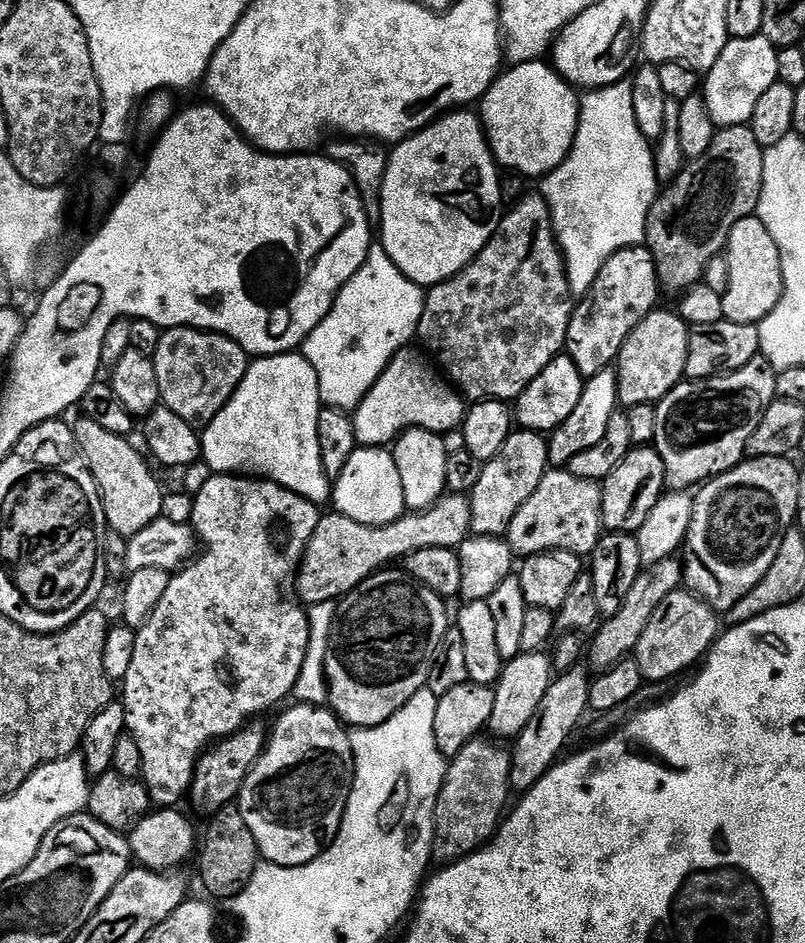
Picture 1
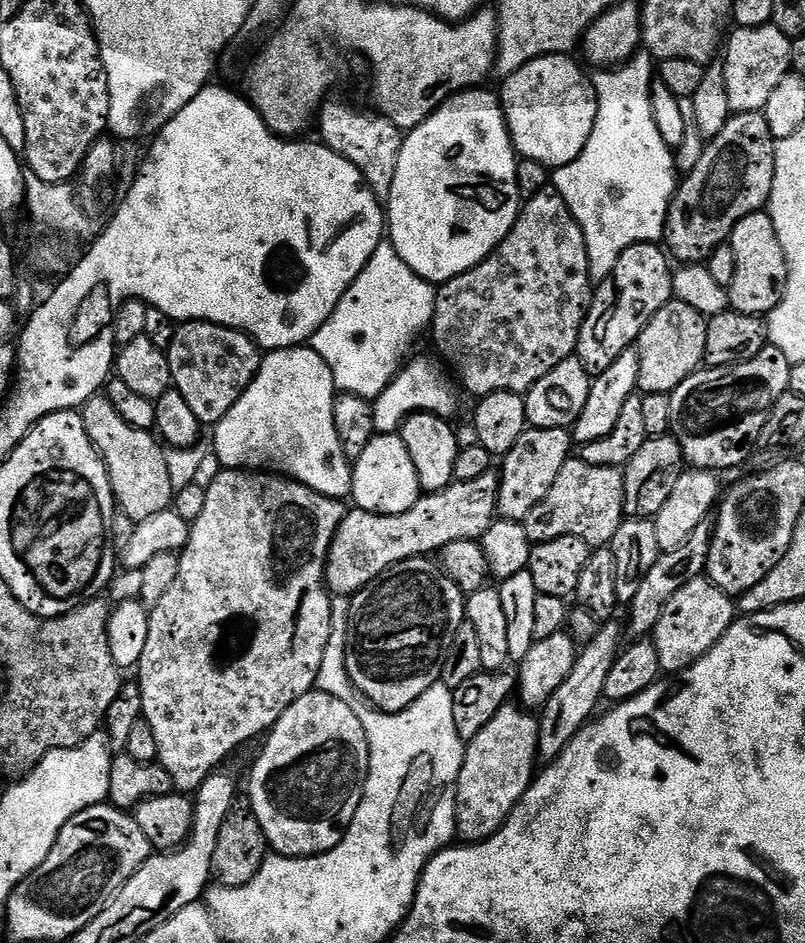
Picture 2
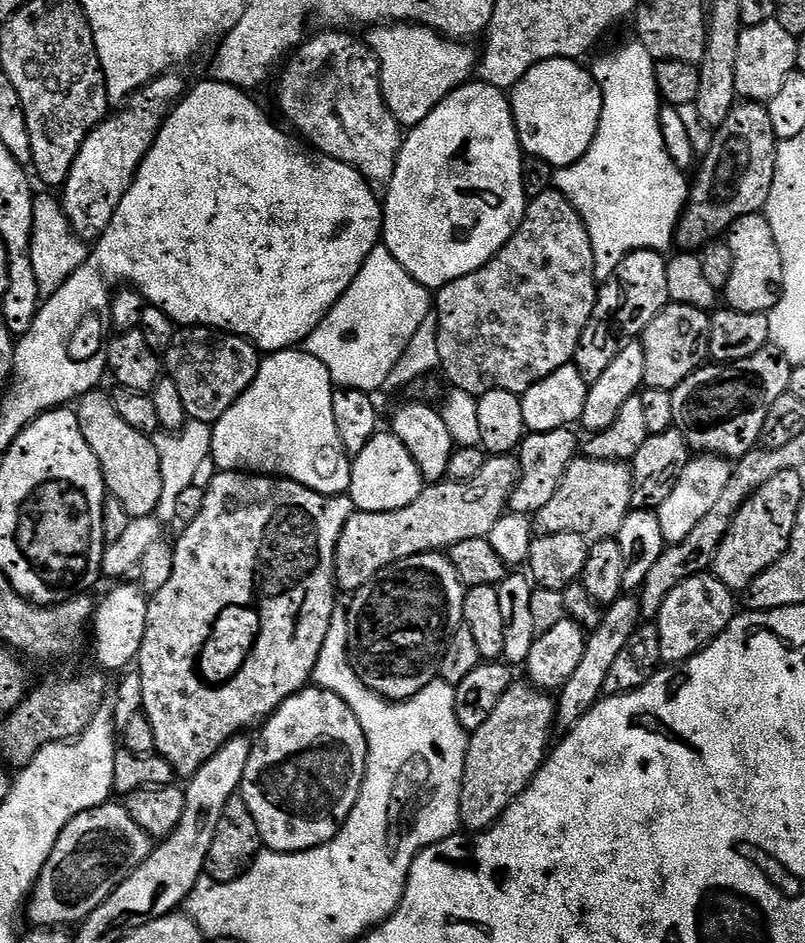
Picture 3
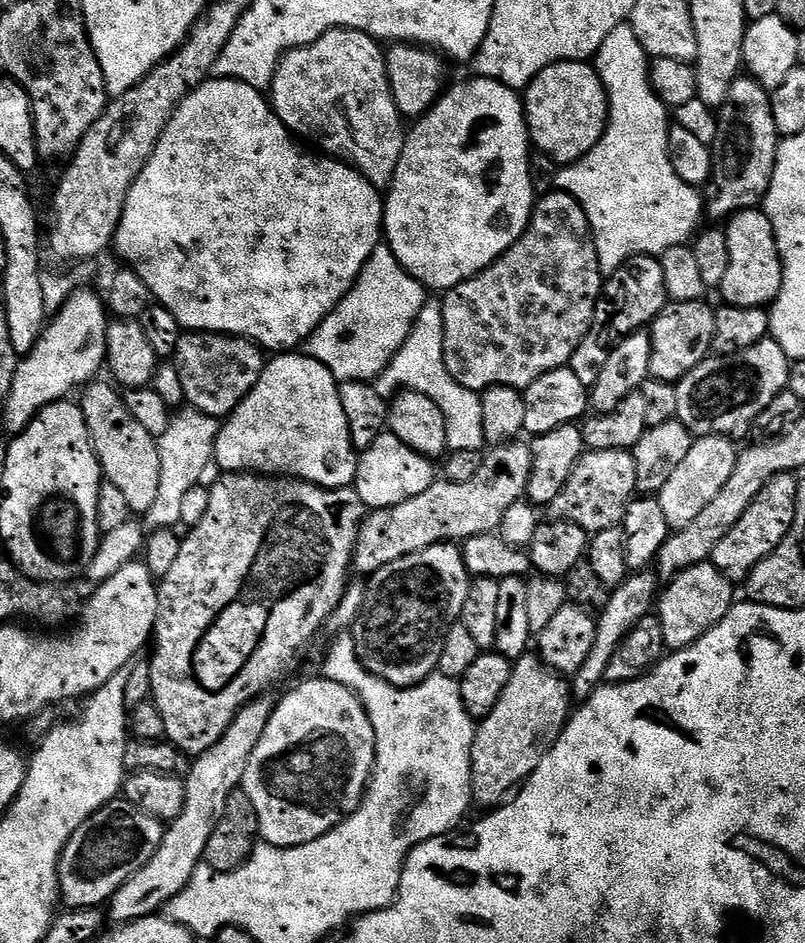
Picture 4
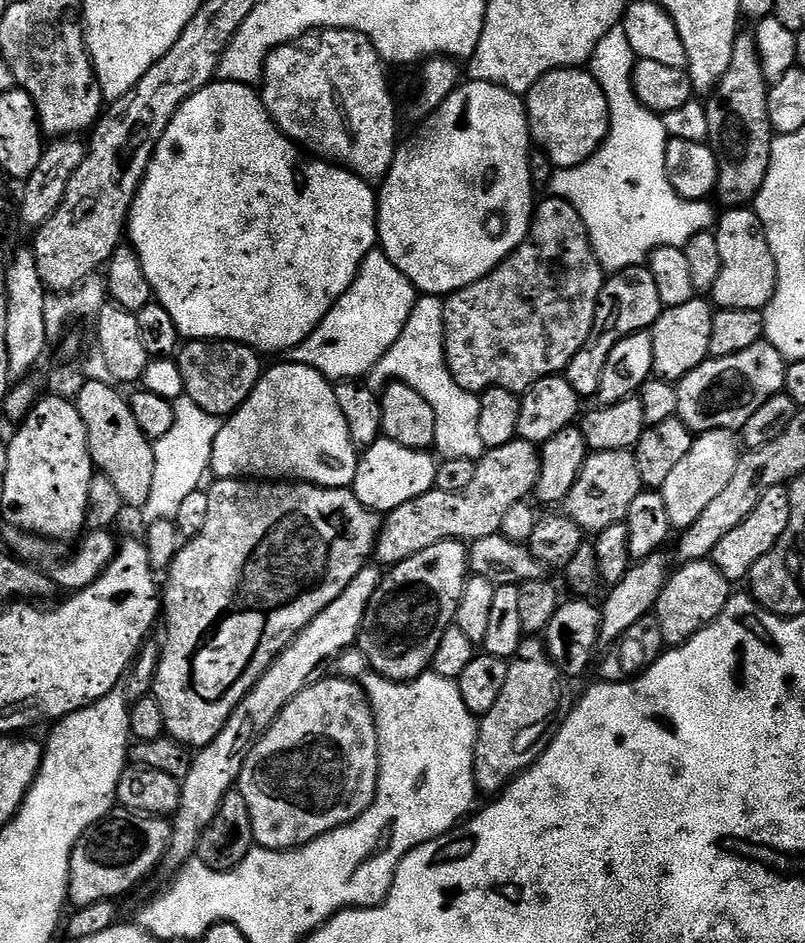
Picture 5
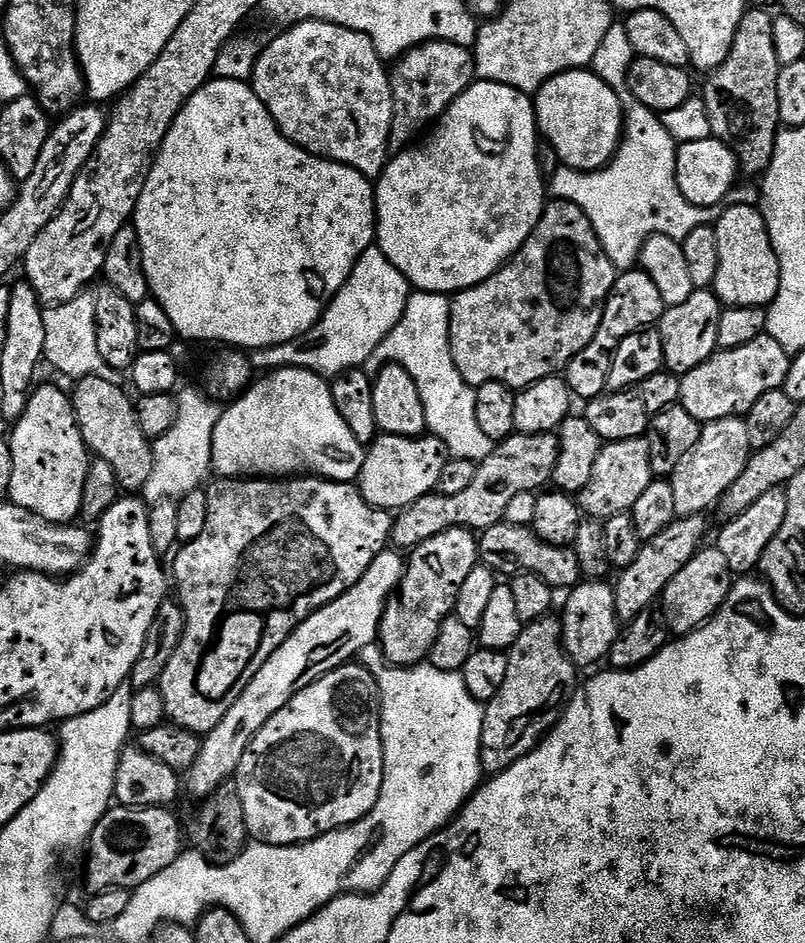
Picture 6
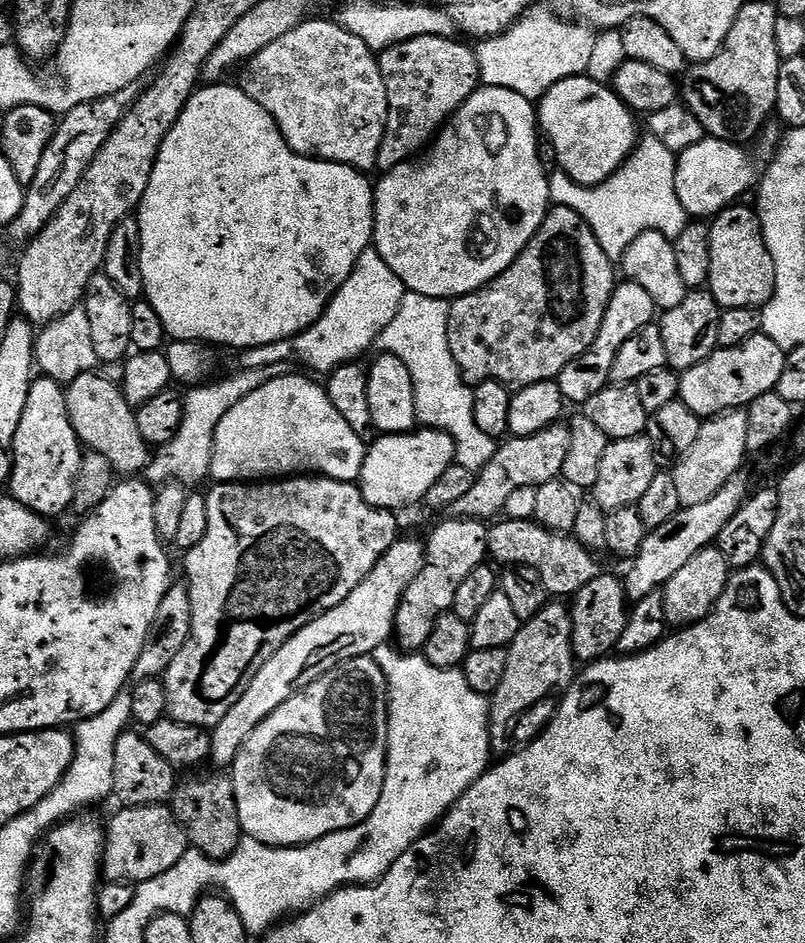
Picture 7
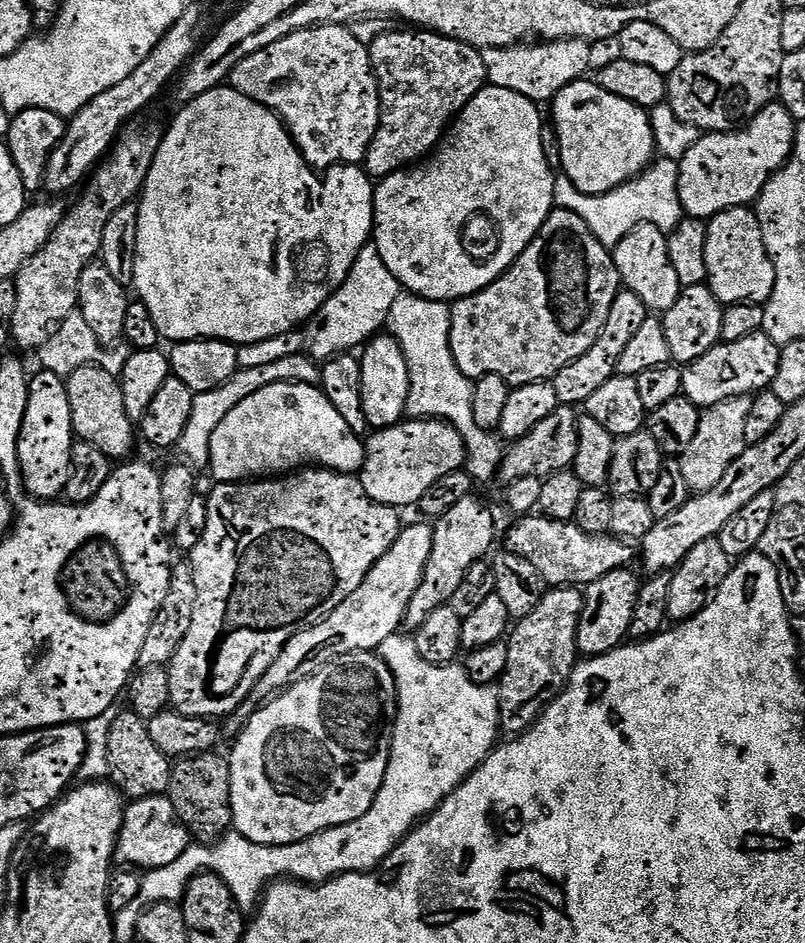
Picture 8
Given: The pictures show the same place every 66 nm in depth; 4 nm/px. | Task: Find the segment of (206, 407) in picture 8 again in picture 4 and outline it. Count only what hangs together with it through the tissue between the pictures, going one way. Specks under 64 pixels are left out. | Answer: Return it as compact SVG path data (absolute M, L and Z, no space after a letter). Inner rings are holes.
M188 406L177 411L172 417L166 434L158 437L160 448L160 481L156 501L150 510L143 513L142 524L145 529L175 529L180 524L181 501L190 488L199 485L204 479L204 471L213 463L216 439L222 424L217 417L207 416Z

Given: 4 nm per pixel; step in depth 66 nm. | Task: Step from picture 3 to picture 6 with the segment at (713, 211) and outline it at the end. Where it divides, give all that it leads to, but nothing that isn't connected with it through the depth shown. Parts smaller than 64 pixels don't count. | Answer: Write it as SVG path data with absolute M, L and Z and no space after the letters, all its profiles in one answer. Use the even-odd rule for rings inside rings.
M768 10L745 12L726 62L707 77L702 97L709 116L711 135L721 140L736 156L739 171L748 176L763 177L768 171L776 133L781 131L778 114L778 74L782 65L777 61L772 34L773 13Z

